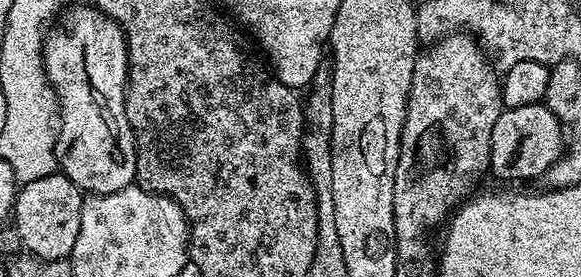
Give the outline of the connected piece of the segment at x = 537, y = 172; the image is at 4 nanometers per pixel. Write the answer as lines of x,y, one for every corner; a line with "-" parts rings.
545,102
533,103
532,105
524,105
523,107
507,107
501,113
500,117
496,117
496,125
492,125
492,145
490,146
490,165
489,174
495,175
498,179
538,179
541,180
552,164
559,159
564,150
564,128
562,122
555,117
552,109
548,109

